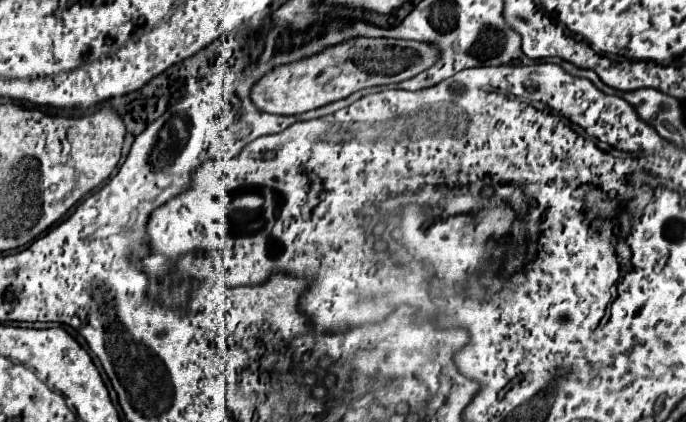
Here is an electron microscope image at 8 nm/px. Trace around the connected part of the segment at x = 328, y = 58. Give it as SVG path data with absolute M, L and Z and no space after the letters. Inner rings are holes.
M356 37L354 41L344 41L336 47L326 49L324 53L272 69L254 85L252 101L260 111L266 113L298 115L346 99L354 91L366 87L390 85L416 77L436 61L436 55L438 51L428 43Z

